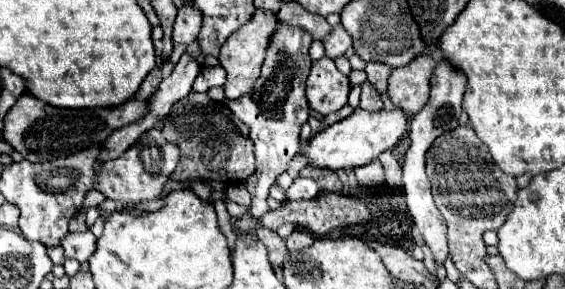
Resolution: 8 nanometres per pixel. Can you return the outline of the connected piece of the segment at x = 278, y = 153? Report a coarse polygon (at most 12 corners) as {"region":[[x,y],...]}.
{"region":[[279,24],[251,94],[225,100],[255,142],[255,220],[299,152],[311,36]]}

